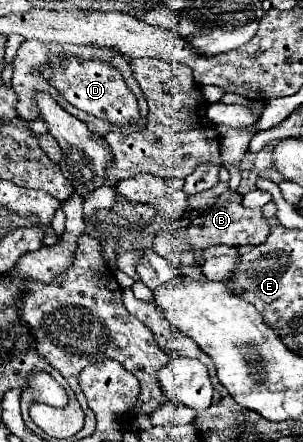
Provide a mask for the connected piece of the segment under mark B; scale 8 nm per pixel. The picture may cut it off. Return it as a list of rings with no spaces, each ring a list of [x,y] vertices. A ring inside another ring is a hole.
[[[218,183],[214,189],[190,195],[186,211],[178,221],[178,227],[168,233],[158,233],[154,237],[154,251],[170,261],[176,271],[182,271],[182,255],[184,251],[194,253],[194,265],[202,267],[204,263],[204,249],[212,245],[228,245],[228,247],[242,247],[242,245],[262,245],[270,235],[270,223],[262,215],[262,209],[244,209],[242,195],[232,191],[228,183]],[[218,191],[222,191],[218,195]]]

